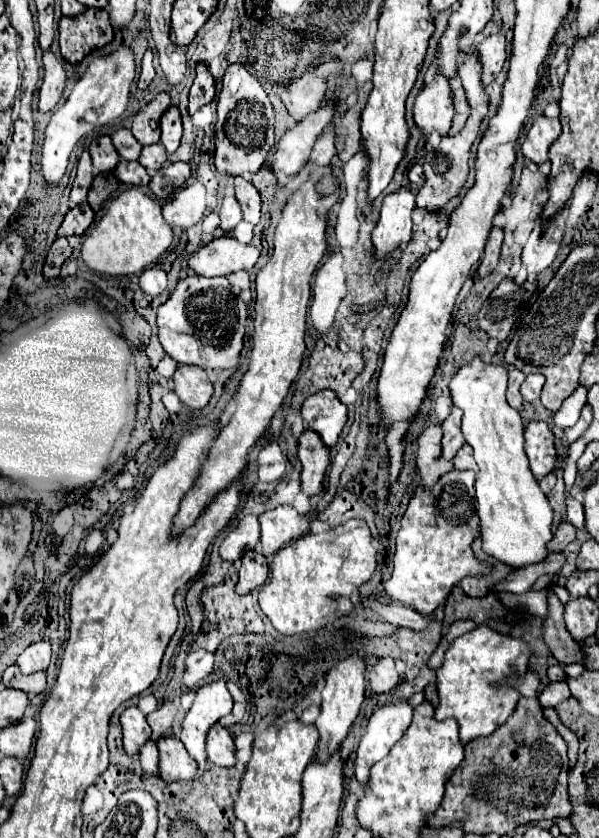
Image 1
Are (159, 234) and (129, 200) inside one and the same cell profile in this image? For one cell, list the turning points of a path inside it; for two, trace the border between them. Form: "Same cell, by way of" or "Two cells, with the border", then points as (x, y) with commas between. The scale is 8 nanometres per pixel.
Same cell, by way of (146, 214)

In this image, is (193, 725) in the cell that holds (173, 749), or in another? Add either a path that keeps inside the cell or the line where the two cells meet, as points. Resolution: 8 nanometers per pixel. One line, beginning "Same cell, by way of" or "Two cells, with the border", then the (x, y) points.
Two cells, with the border (179, 737), (182, 740), (182, 743), (184, 744), (186, 751), (188, 751), (188, 753), (196, 760), (196, 763), (198, 764), (197, 775), (195, 780)

